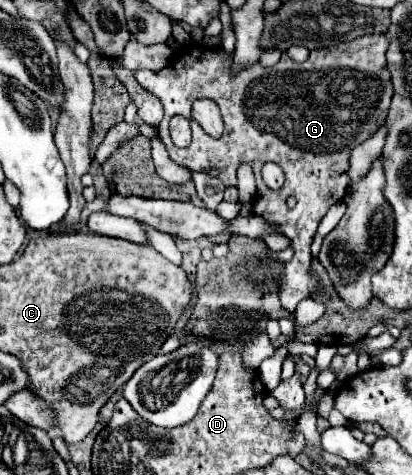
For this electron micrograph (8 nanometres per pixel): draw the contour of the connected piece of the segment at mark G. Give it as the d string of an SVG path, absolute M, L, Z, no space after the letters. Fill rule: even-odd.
M383 34L361 36L349 44L311 52L303 64L283 54L283 60L273 68L255 64L231 78L229 68L233 58L225 58L223 48L187 46L185 62L173 62L161 72L135 74L137 84L149 94L155 94L165 108L159 138L173 162L193 172L217 176L225 186L237 186L237 168L251 164L257 180L253 214L271 224L275 228L273 232L287 236L295 252L279 278L279 300L289 314L317 286L309 274L309 246L321 218L347 192L349 152L371 138L385 122L393 96L393 84L385 64L387 48L389 40ZM197 98L217 102L225 120L225 132L215 140L191 120L193 142L189 148L177 148L169 136L169 120L173 116L191 118L191 104ZM265 162L277 162L285 172L285 186L277 192L269 190L261 180L261 166ZM289 196L297 200L293 208L287 206Z

